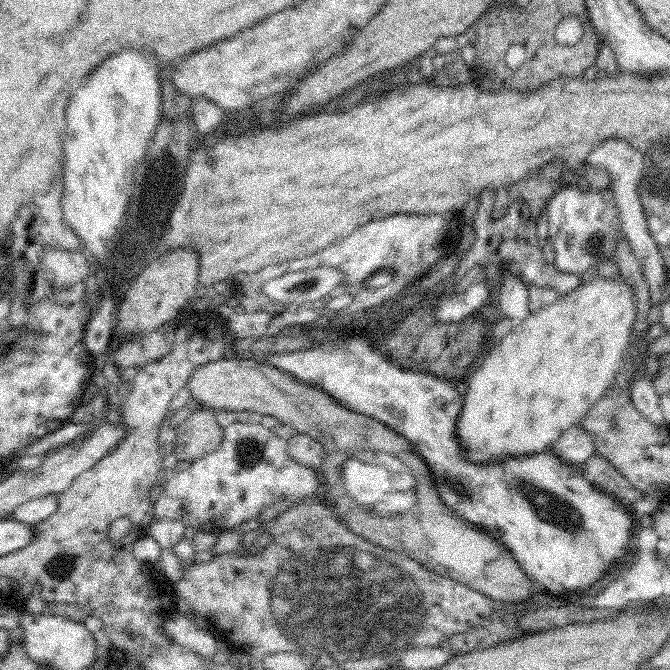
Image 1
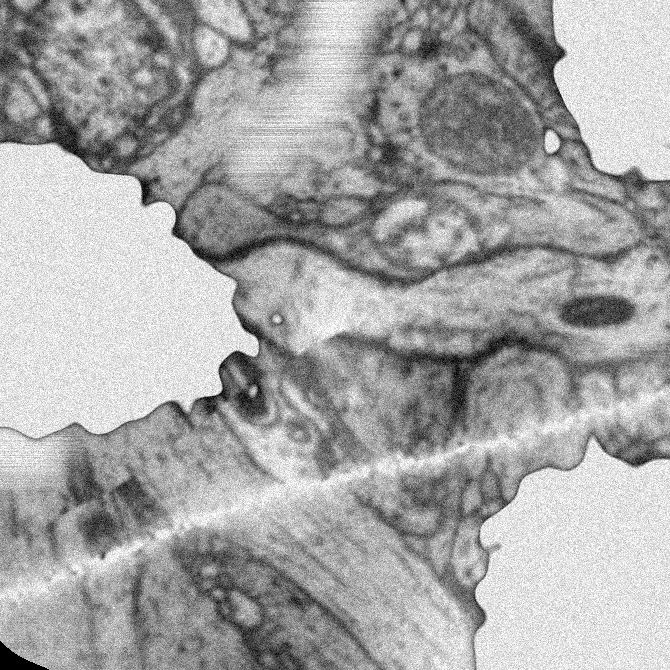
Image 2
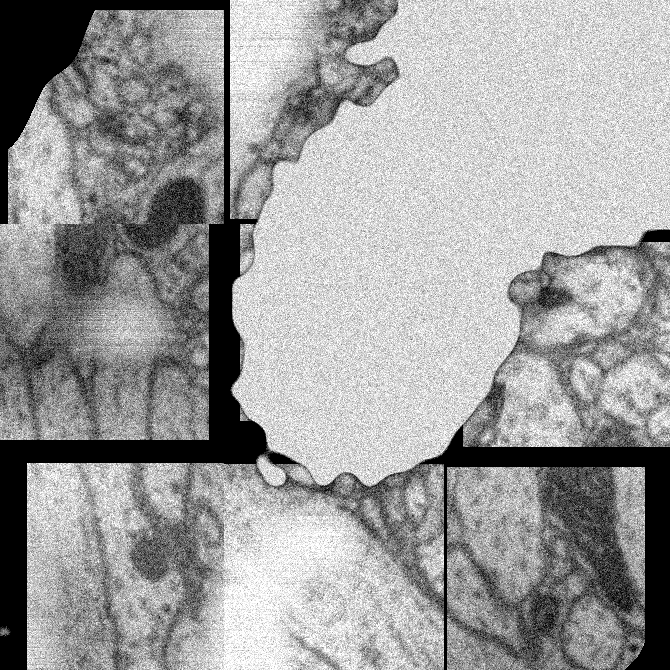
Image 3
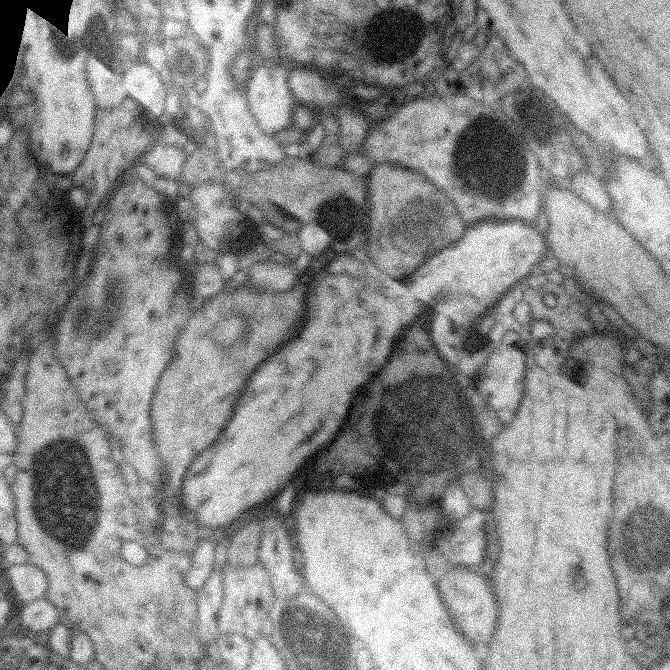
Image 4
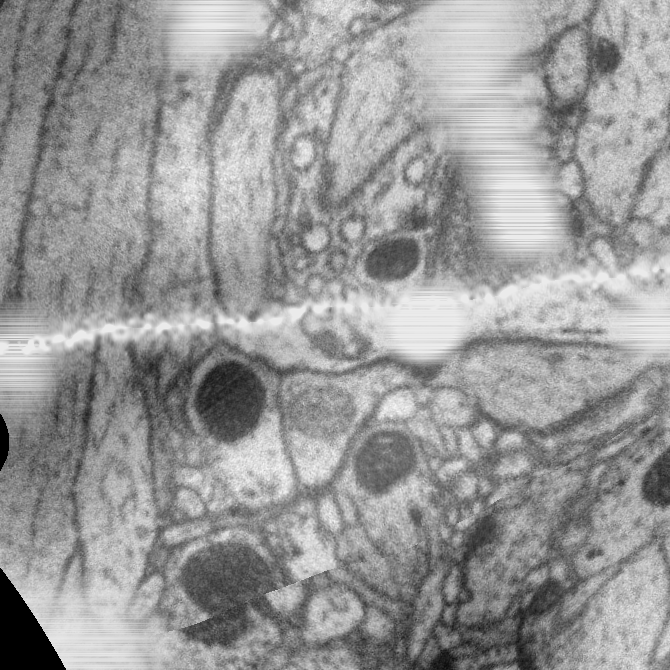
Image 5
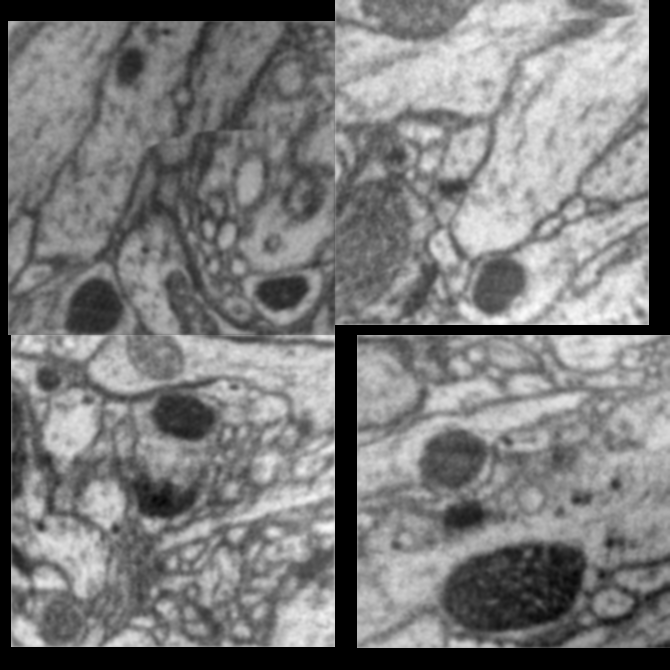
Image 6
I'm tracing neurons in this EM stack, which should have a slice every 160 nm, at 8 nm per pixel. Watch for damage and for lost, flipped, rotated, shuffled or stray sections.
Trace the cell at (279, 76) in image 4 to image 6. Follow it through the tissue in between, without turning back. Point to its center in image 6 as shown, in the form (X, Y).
(105, 502)

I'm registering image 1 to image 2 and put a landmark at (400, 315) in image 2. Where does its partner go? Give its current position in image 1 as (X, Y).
(404, 393)

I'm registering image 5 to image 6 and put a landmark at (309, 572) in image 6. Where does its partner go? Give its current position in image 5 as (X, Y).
(557, 527)

